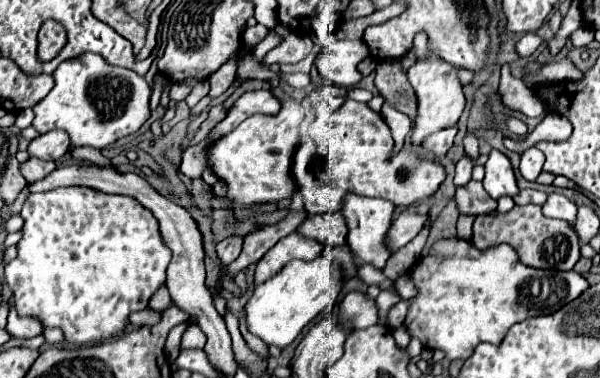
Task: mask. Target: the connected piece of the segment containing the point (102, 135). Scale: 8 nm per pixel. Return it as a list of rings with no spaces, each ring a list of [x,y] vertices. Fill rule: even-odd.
[[[83,53],[79,57],[63,61],[53,71],[55,87],[33,105],[33,127],[39,133],[63,129],[69,133],[71,145],[85,145],[103,149],[117,139],[127,137],[149,119],[149,95],[151,87],[135,71],[109,65],[101,55]]]

